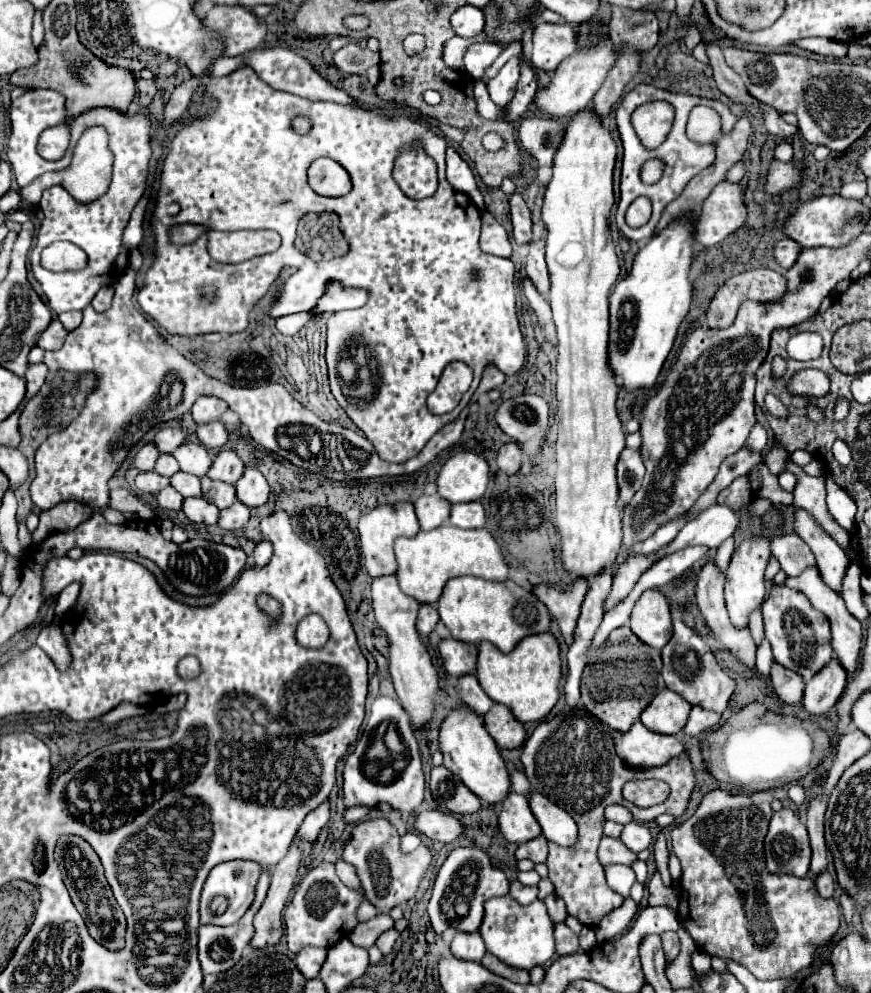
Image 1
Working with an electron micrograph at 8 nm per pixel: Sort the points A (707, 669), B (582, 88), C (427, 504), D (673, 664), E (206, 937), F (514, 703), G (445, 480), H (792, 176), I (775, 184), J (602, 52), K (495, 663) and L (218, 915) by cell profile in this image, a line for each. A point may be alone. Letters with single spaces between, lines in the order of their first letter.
A D
B J
C
E
F K
G
H I
L

